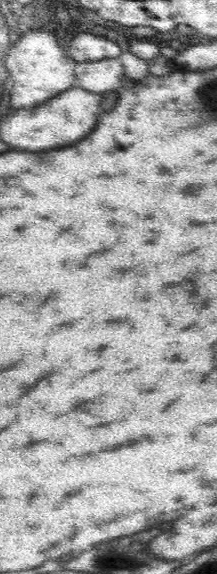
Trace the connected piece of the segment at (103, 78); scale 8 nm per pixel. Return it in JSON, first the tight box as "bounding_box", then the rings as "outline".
{"bounding_box":[75,58,125,94],"outline":[[[119,58],[81,62],[75,66],[76,86],[96,94],[114,91],[124,77],[125,68]]]}

